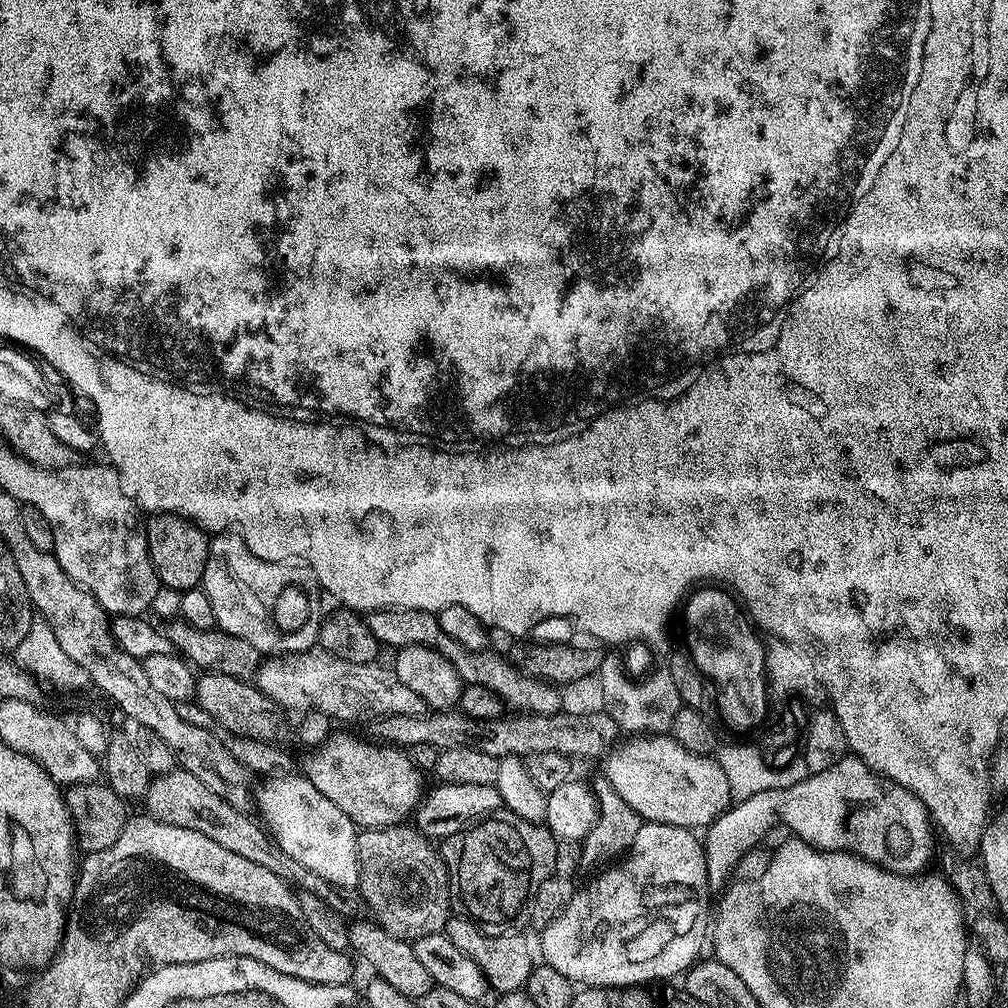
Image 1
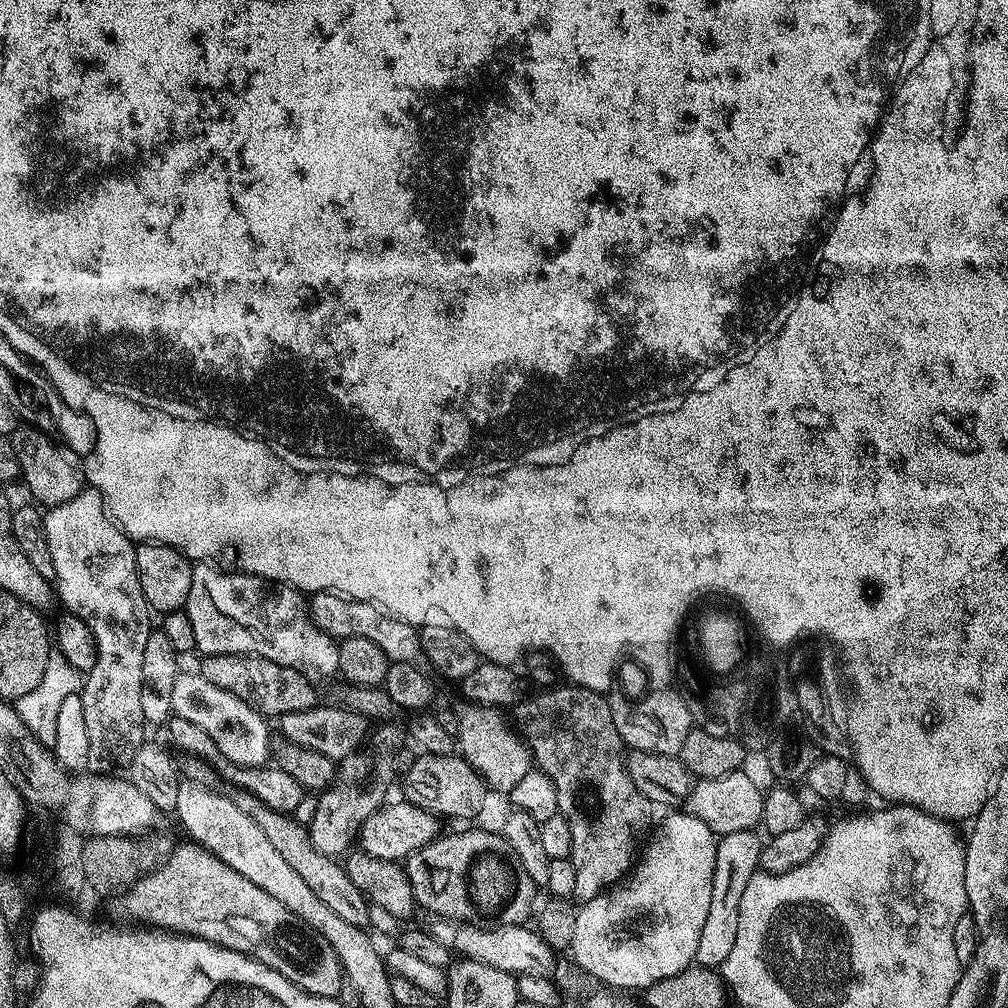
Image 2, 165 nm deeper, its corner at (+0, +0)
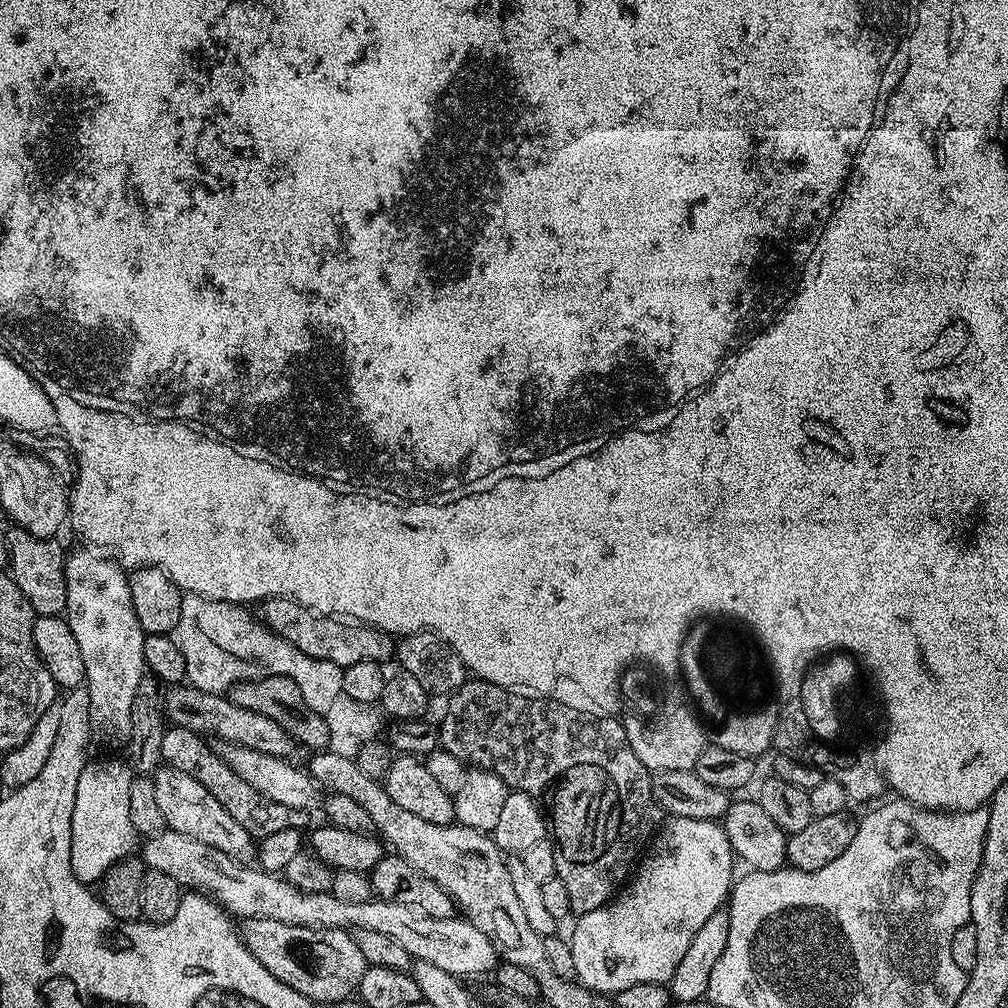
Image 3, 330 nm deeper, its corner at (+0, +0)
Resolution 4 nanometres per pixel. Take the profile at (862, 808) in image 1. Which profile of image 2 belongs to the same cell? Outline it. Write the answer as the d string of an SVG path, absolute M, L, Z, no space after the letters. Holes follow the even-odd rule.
M747 828L734 834L726 834L716 841L714 874L710 890L710 910L706 913L706 922L702 926L702 935L698 937L698 950L695 963L702 968L719 969L730 958L730 949L738 934L738 910L742 906L742 890L746 882L755 876L760 866L761 833Z

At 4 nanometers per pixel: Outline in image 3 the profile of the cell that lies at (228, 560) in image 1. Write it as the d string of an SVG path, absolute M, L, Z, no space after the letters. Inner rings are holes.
M185 595L182 618L178 618L174 639L182 650L182 658L186 658L187 683L200 691L224 694L233 684L244 680L285 676L295 682L298 690L302 690L302 698L306 698L306 706L310 706L310 710L326 713L339 696L344 695L344 669L334 662L302 654L298 646L290 646L290 642L274 634L257 617L256 621L248 611L242 604Z

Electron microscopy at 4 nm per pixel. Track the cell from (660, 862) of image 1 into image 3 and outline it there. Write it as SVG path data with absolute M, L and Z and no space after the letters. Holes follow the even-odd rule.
M671 817L663 823L647 852L644 865L635 869L623 891L598 910L583 913L570 935L576 980L594 994L615 994L626 990L626 986L638 986L638 982L667 985L674 970L678 970L678 962L682 962L690 942L694 942L694 934L702 930L710 914L725 907L732 891L734 853L728 833L715 820Z

